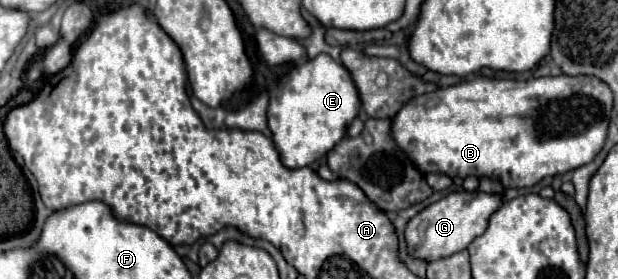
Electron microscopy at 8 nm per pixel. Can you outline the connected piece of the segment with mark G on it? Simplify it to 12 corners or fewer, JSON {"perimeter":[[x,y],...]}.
{"perimeter":[[459,191],[405,227],[407,253],[443,259],[487,229],[501,195]]}

